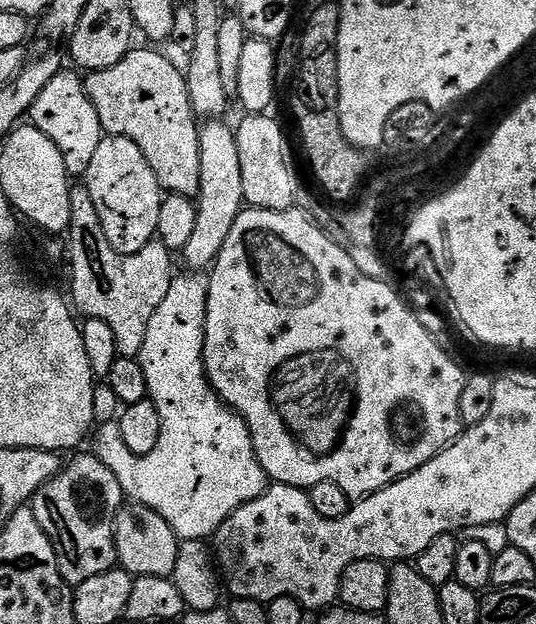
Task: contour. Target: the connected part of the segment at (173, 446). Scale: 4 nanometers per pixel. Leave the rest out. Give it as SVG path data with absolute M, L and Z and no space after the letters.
M173 276L170 291L166 291L166 299L162 299L162 303L148 318L138 358L140 366L146 371L148 397L156 404L162 423L162 431L158 435L154 451L150 451L145 457L134 457L125 447L122 431L116 423L104 423L99 426L100 430L99 428L95 430L96 449L94 448L96 458L106 463L106 467L110 467L114 475L118 475L118 483L125 498L131 499L135 504L145 505L147 509L162 515L162 519L170 523L170 527L181 542L204 541L211 538L235 509L258 499L268 490L270 484L256 458L248 422L243 421L239 413L229 409L220 400L204 371L204 324L208 306L208 277L188 276L192 277Z

